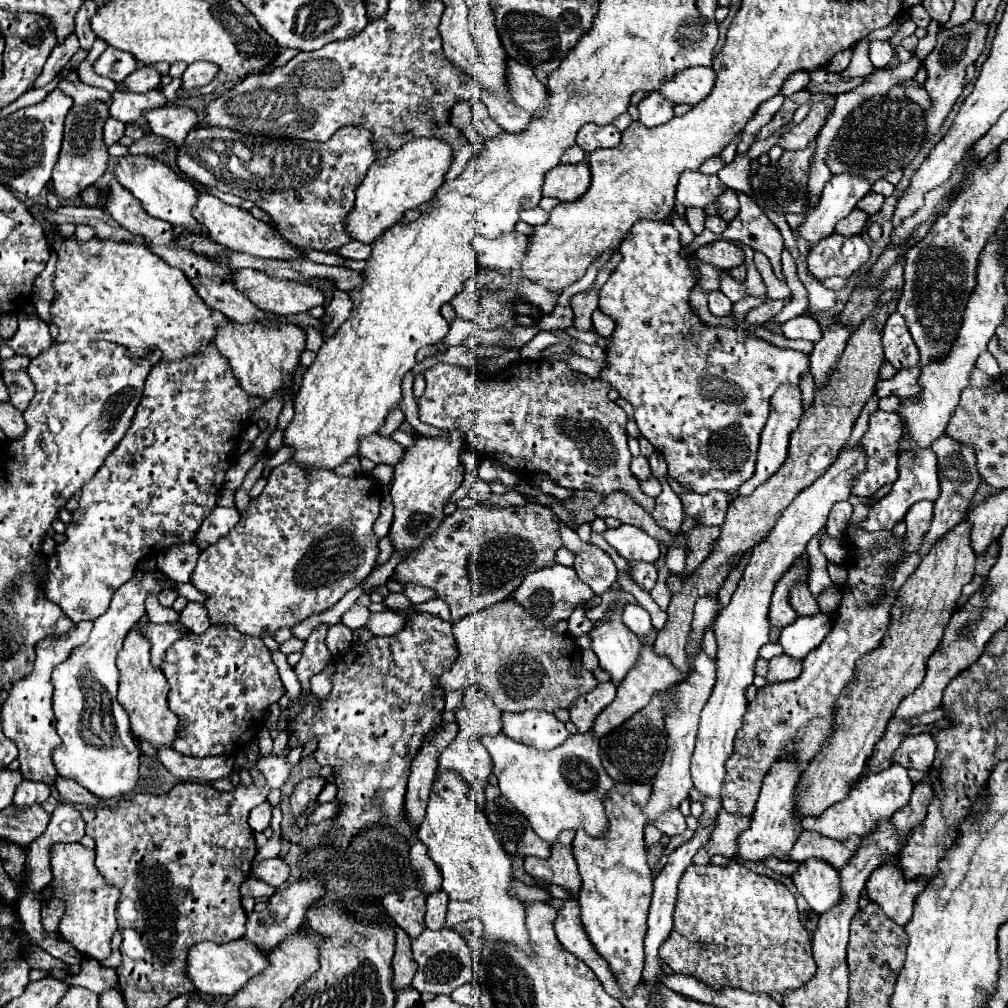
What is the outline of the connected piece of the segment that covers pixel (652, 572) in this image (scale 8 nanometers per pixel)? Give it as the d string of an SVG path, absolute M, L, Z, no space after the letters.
M632 564L632 578L640 588L650 592L656 584L656 568L652 564Z

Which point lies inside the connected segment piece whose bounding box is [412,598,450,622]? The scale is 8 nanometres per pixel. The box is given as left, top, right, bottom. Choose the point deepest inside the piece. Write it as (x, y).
(437, 607)

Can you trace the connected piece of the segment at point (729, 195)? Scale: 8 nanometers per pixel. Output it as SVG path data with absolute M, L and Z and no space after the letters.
M727 188L717 199L718 214L725 221L730 222L738 214L740 204L734 190Z

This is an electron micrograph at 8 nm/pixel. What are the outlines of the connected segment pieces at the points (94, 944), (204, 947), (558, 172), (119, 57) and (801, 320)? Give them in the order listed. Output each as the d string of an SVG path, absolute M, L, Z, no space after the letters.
M54 844L50 850L52 856L52 888L54 896L64 896L68 904L68 912L60 922L58 930L74 944L80 954L94 960L104 960L110 956L110 940L112 932L116 932L116 902L118 902L118 888L110 886L104 876L94 866L94 850L84 848L82 844Z
M244 938L228 944L198 942L190 948L186 964L186 978L198 992L210 996L232 996L252 976L258 976L268 966L268 956L264 956L264 952L256 952L256 948L252 948L252 944L248 944Z
M586 160L578 164L558 164L546 174L544 196L558 198L560 202L574 202L586 194L590 186L590 166Z
M108 46L94 62L94 72L106 78L112 78L114 82L122 82L124 76L136 70L136 60L128 56L128 52L120 52L118 48Z
M802 314L802 316L796 316L788 322L784 322L782 330L784 330L784 336L792 338L792 340L804 338L804 340L810 340L810 342L818 342L822 338L820 324L808 314Z

